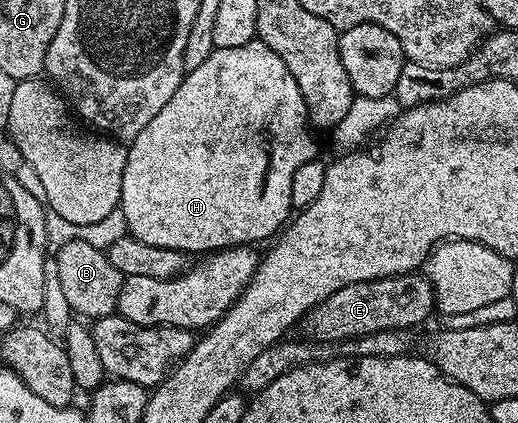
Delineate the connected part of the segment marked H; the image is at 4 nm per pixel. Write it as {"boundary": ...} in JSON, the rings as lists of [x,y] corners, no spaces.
{"boundary":[[[255,37],[244,45],[217,48],[210,54],[208,61],[204,61],[204,65],[196,65],[187,70],[176,93],[172,93],[168,105],[164,105],[164,109],[160,109],[160,113],[156,113],[156,117],[152,117],[152,121],[148,121],[148,125],[140,129],[135,139],[129,140],[120,204],[124,217],[127,218],[129,234],[147,242],[148,245],[163,246],[164,249],[185,253],[213,253],[228,247],[258,245],[261,239],[269,240],[277,236],[292,215],[292,176],[296,174],[296,169],[300,169],[300,165],[312,161],[319,154],[313,134],[315,135],[315,132],[311,128],[310,120],[306,118],[304,97],[300,97],[300,85],[296,85],[296,77],[288,73],[288,65],[284,65],[284,61],[280,61],[280,57],[276,57],[276,53],[268,49],[268,45],[264,45],[261,39]]]}

